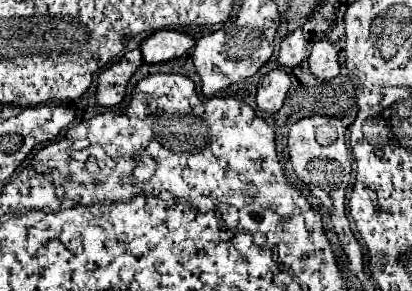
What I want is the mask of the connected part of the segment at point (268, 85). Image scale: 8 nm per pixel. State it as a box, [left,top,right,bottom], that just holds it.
[257,69,291,113]

